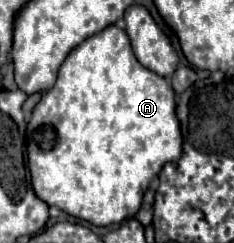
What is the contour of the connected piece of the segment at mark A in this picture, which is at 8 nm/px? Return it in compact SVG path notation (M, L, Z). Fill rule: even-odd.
M109 26L103 32L97 32L95 36L87 38L85 42L81 42L77 48L73 48L69 52L69 56L65 58L65 62L59 68L59 78L55 82L55 86L41 98L41 102L37 104L37 108L33 110L33 116L27 124L27 158L29 158L29 172L31 172L31 184L35 194L47 204L47 206L57 206L59 210L67 212L69 216L77 218L77 220L87 220L95 226L109 226L109 224L119 224L127 218L133 218L143 202L143 194L149 188L149 182L159 174L159 170L167 164L167 162L175 162L181 156L181 130L179 130L179 120L175 116L175 92L169 84L167 78L157 76L155 72L143 68L139 64L139 60L135 58L129 38L125 34L123 28L119 26Z

